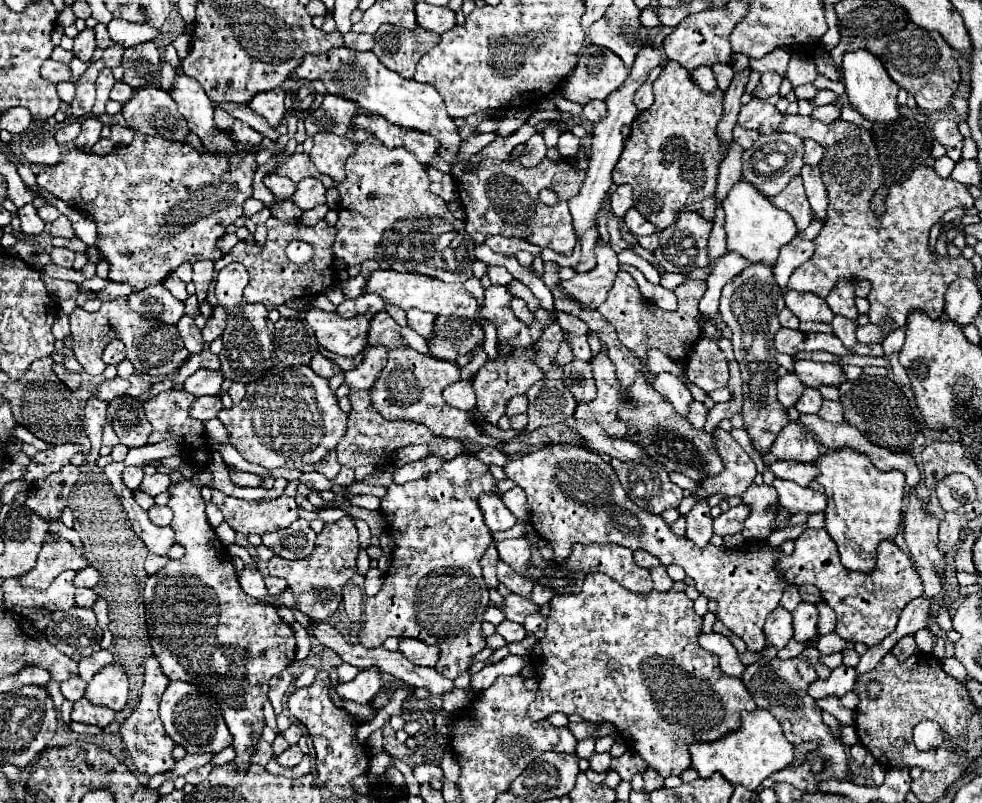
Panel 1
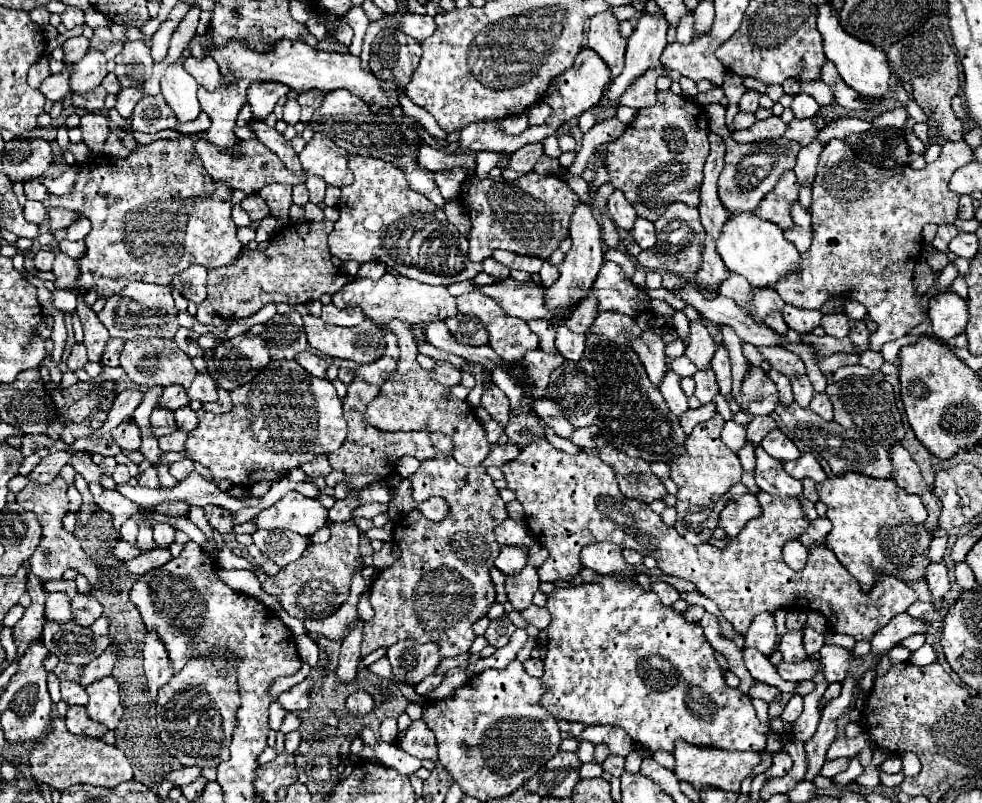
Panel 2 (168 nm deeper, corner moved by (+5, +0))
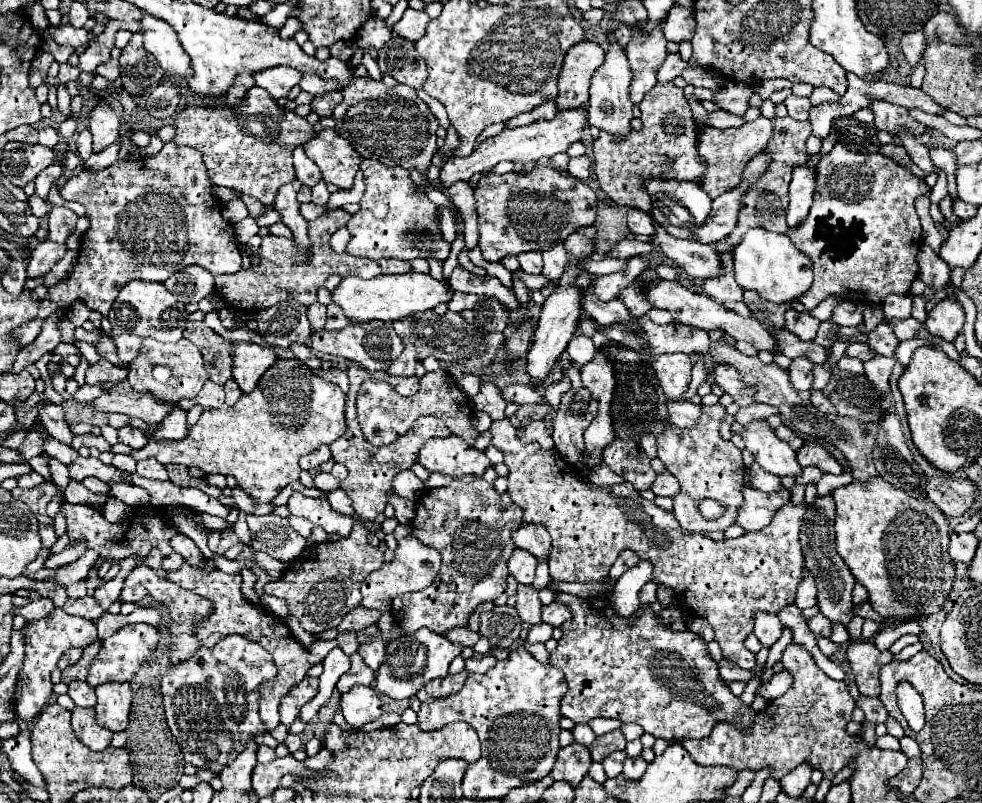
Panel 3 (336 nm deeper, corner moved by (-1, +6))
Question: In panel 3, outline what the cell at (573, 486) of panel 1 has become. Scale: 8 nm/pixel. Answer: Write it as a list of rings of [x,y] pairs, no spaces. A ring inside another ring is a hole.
[[[509,418],[491,424],[491,444],[503,452],[505,464],[511,470],[507,492],[513,504],[523,510],[521,522],[541,524],[553,538],[549,556],[553,580],[605,580],[617,556],[623,550],[633,550],[641,560],[653,564],[651,582],[675,590],[687,612],[709,622],[723,658],[745,670],[753,670],[756,655],[743,646],[743,640],[753,632],[755,612],[765,610],[779,614],[785,606],[795,602],[803,570],[799,528],[805,504],[795,506],[789,502],[777,510],[767,528],[715,542],[701,534],[685,532],[671,512],[643,500],[629,482],[615,486],[579,482],[575,470],[557,456],[555,448],[543,450],[537,442],[519,442],[517,430]]]

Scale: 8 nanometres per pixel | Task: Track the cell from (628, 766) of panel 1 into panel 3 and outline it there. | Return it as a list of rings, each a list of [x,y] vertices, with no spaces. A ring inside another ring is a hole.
[[[611,752],[611,754],[603,760],[607,778],[615,778],[615,776],[621,774],[621,770],[623,770],[623,760],[625,760],[625,758],[627,758],[625,752]]]

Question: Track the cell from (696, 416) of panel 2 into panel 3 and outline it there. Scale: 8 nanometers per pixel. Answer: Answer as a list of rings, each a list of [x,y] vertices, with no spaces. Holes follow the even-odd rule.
[[[667,398],[667,418],[671,424],[679,426],[679,428],[691,428],[697,422],[697,414],[701,410],[701,406],[695,406],[693,402],[687,400],[671,400]]]

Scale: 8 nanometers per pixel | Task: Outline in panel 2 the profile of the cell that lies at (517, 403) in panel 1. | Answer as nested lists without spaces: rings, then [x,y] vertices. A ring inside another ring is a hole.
[[[499,388],[485,390],[481,406],[491,414],[491,418],[499,420],[503,426],[509,422],[509,398]]]

